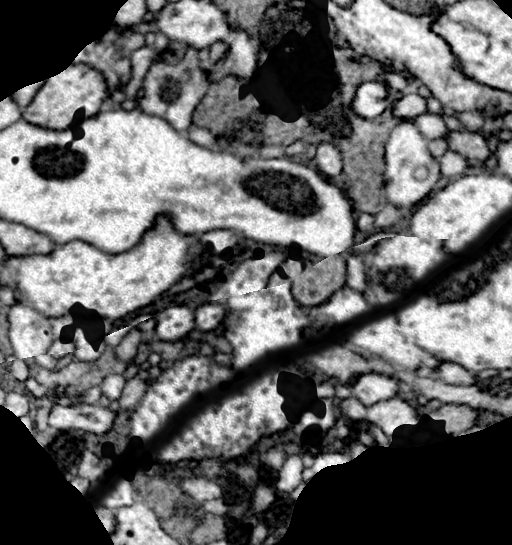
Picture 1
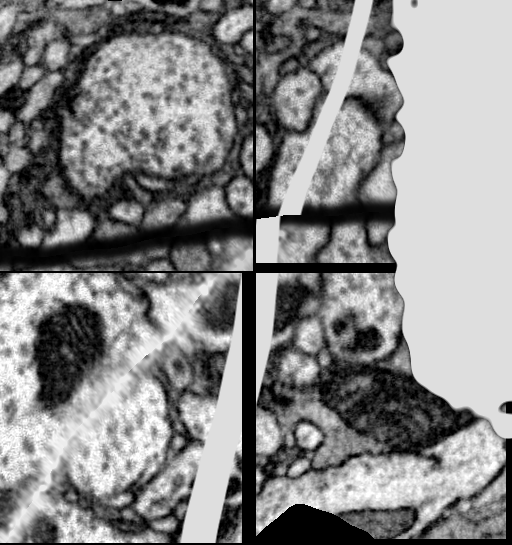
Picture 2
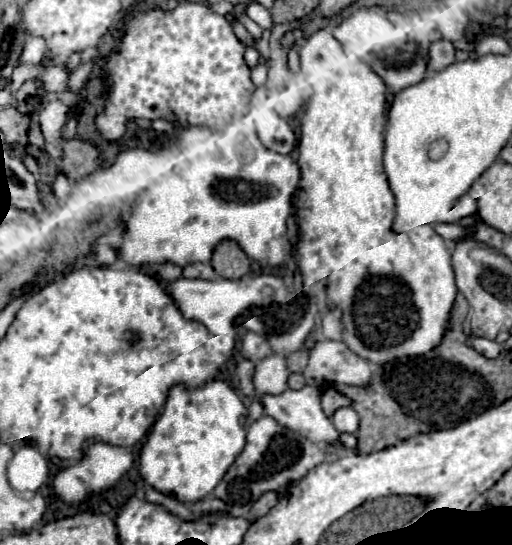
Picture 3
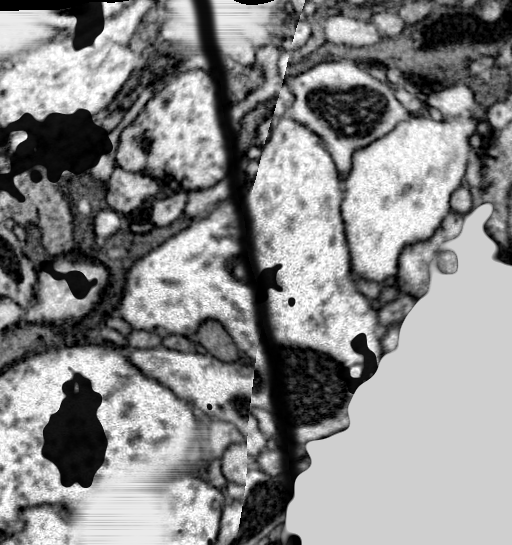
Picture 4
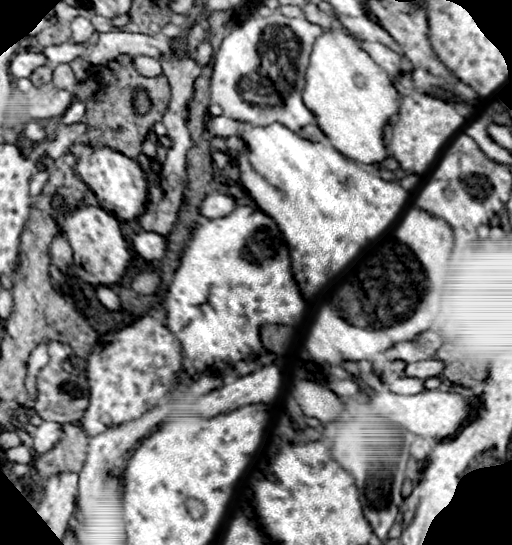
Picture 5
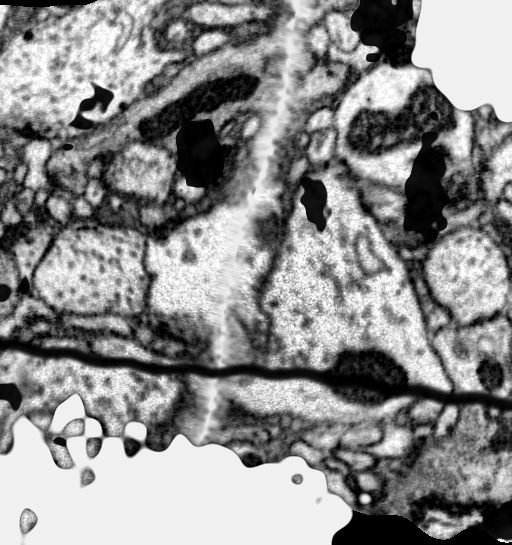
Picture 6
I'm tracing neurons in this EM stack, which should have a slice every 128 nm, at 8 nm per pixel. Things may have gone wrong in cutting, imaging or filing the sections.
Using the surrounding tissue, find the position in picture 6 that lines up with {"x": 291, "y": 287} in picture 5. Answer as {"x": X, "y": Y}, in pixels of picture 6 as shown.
{"x": 261, "y": 292}

